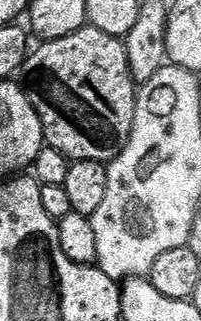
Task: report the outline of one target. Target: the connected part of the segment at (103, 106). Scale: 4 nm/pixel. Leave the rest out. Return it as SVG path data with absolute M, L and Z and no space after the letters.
M89 26L81 28L68 38L39 43L27 56L20 76L40 118L43 141L71 162L99 160L109 165L128 146L138 88L128 66L125 39Z

